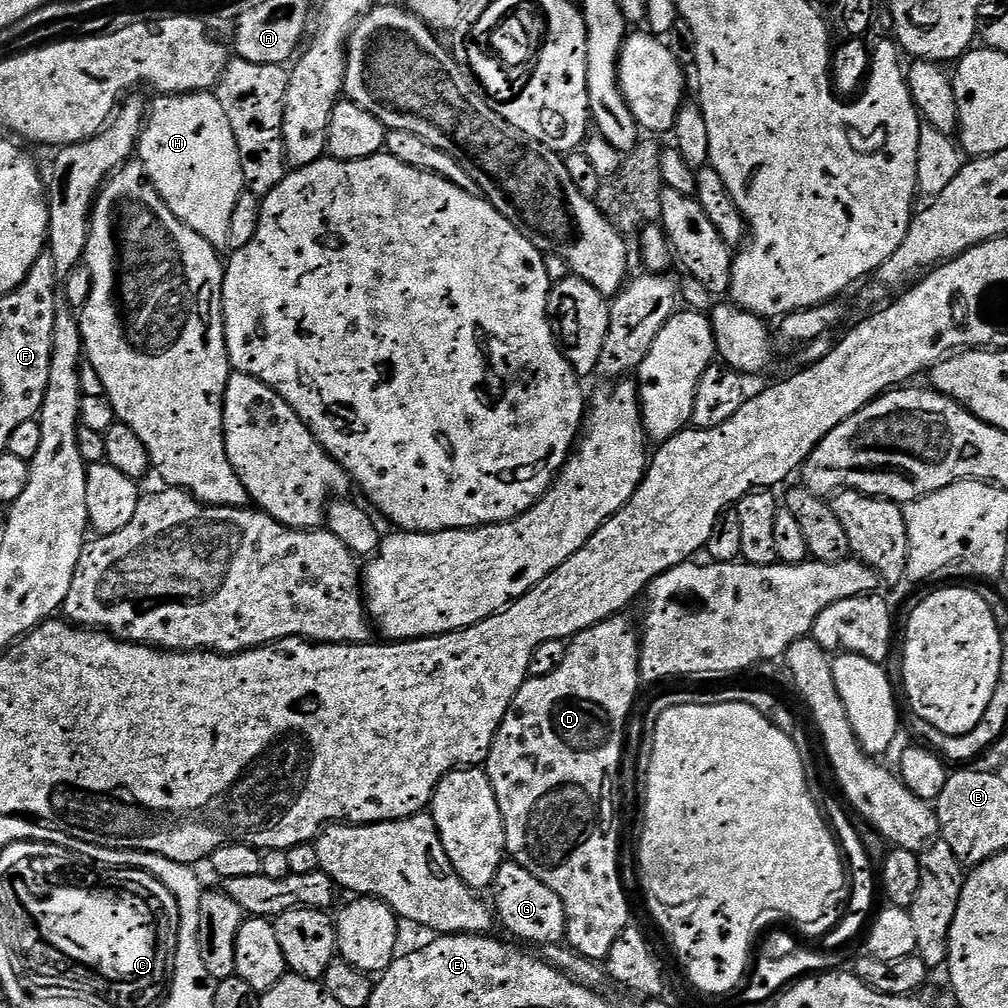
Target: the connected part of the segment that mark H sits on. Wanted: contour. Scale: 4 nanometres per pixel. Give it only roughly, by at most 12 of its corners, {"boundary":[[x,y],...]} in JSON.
{"boundary":[[211,91],[160,94],[138,160],[217,250],[246,190]]}

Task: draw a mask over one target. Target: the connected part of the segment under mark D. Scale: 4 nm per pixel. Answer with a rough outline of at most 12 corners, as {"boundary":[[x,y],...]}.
{"boundary":[[611,616],[524,681],[486,761],[506,852],[603,961],[642,687]]}

